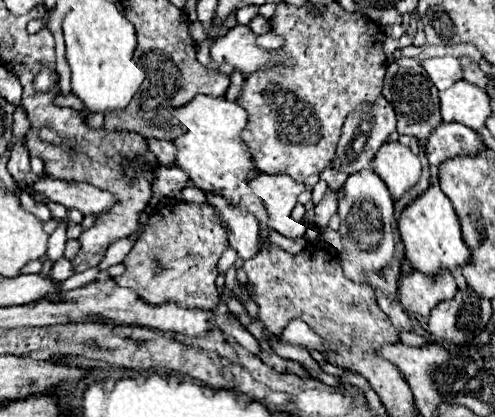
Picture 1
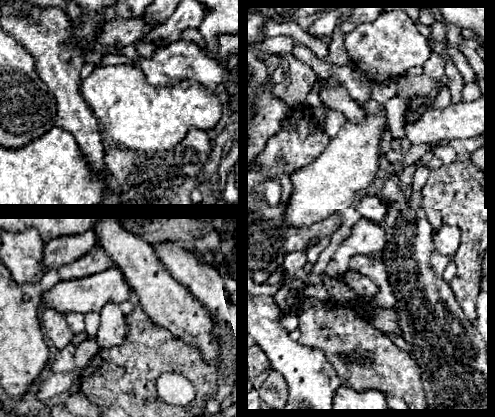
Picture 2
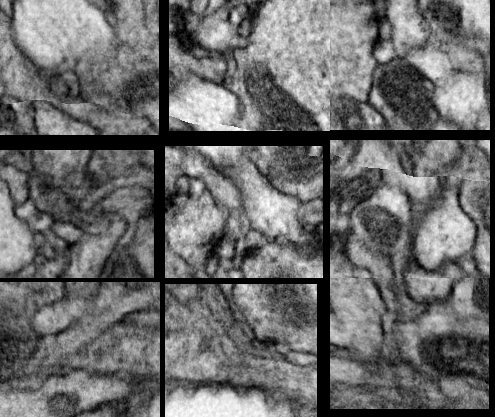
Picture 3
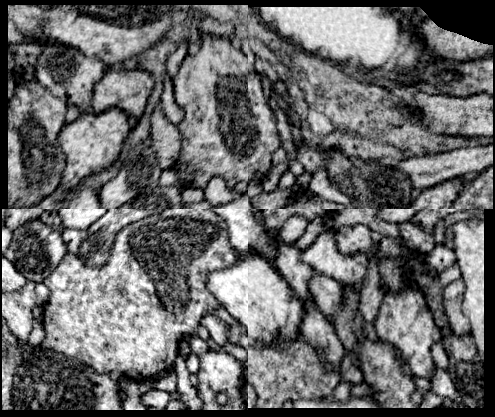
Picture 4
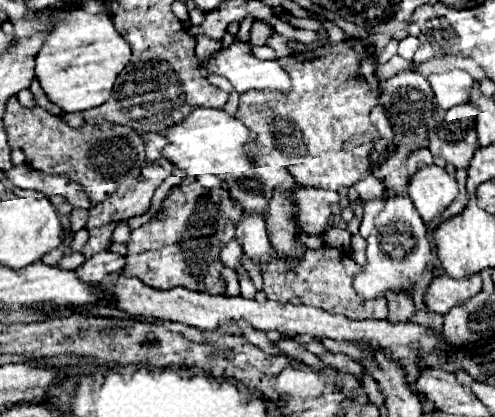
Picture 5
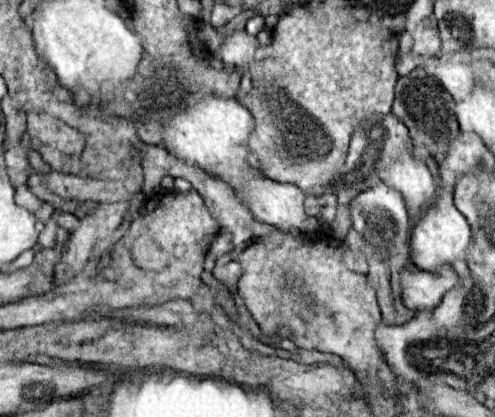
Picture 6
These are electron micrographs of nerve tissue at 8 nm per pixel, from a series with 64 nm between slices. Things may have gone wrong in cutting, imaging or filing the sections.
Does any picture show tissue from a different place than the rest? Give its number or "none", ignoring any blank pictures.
2

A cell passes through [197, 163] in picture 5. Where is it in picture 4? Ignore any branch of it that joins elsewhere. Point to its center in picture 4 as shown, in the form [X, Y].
[248, 292]

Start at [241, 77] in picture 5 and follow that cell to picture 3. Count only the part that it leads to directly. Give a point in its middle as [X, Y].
[215, 32]

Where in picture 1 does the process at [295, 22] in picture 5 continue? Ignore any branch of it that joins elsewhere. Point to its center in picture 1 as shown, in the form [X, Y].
[297, 0]

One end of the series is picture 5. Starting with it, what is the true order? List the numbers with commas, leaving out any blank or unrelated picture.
5, 1, 6, 3, 4

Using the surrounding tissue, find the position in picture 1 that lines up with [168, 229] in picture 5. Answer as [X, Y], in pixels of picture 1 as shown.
[165, 242]

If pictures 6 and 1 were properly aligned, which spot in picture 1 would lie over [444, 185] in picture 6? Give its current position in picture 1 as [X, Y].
[426, 164]

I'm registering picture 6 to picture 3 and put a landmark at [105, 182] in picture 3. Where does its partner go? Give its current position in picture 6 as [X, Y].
[99, 173]

